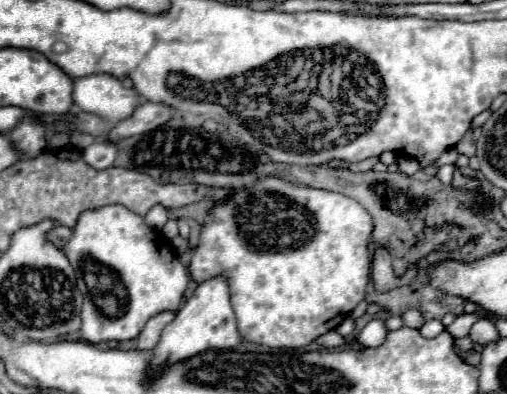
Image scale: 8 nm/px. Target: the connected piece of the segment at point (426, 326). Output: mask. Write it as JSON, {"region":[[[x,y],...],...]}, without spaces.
{"region":[[[433,319],[433,321],[423,323],[423,327],[419,329],[419,333],[423,337],[437,337],[441,331],[445,331],[445,327],[443,327],[443,323],[439,319]]]}

